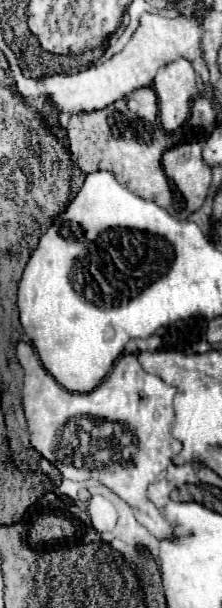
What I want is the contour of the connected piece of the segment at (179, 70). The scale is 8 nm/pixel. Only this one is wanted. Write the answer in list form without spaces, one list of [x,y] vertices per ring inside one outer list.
[[[177,59],[157,71],[155,93],[163,127],[171,133],[179,129],[191,111],[191,101],[197,97],[197,75],[187,59]]]

